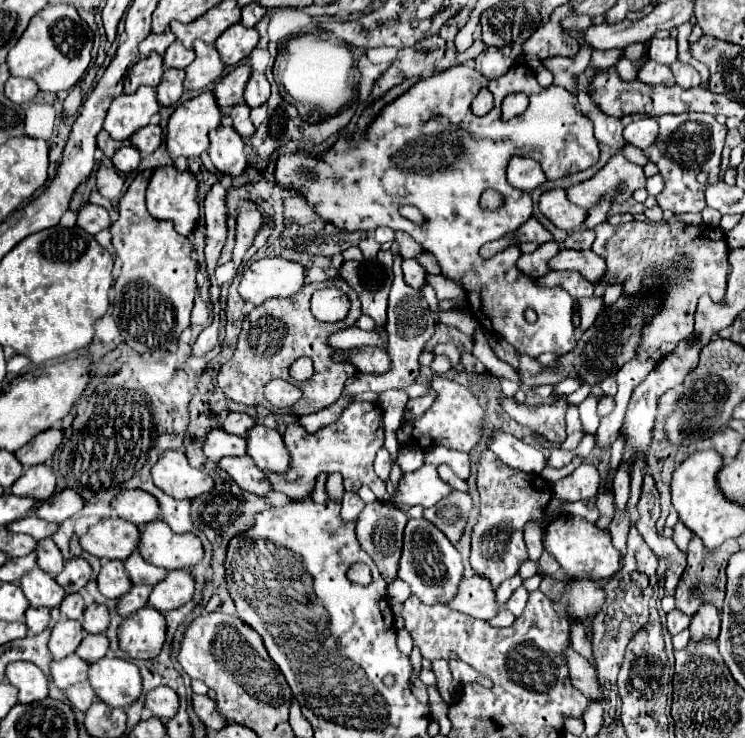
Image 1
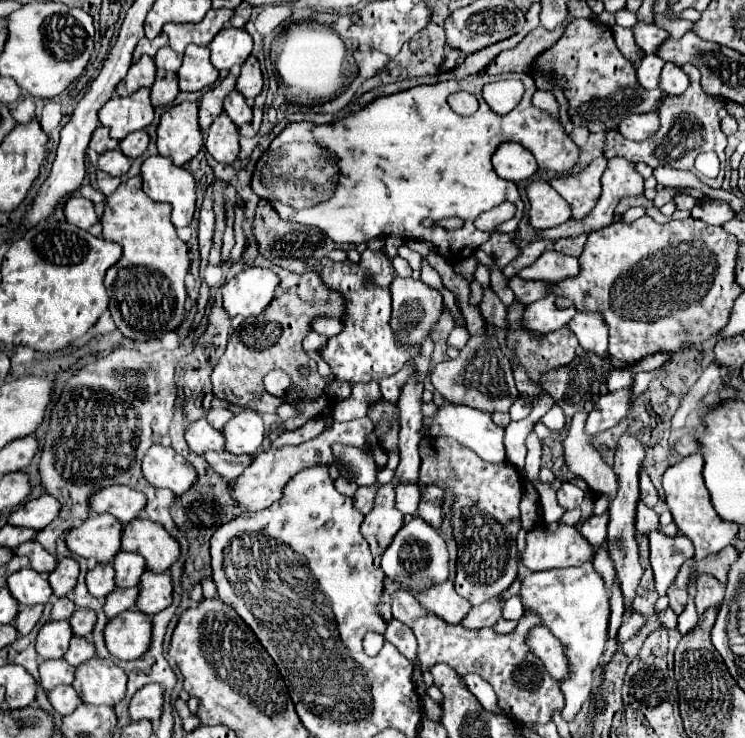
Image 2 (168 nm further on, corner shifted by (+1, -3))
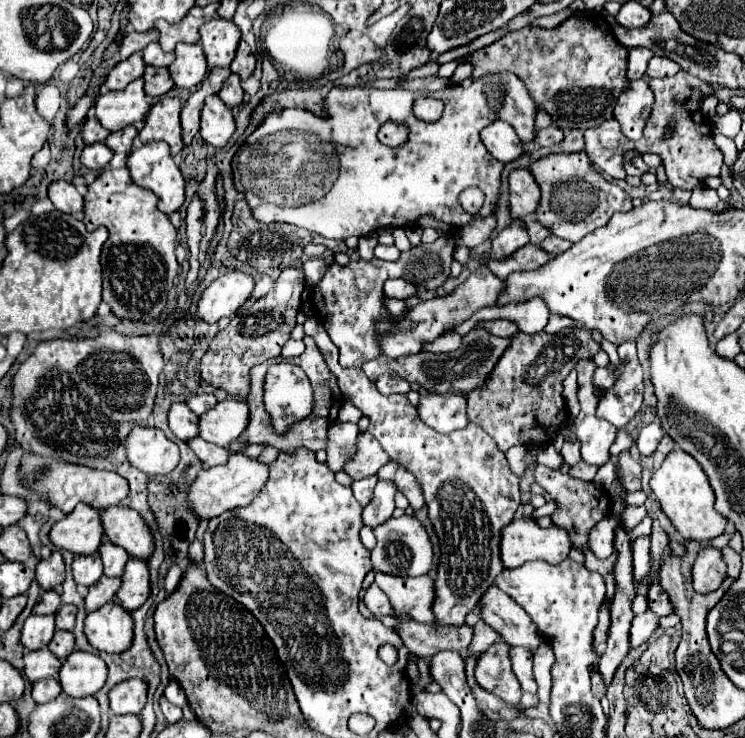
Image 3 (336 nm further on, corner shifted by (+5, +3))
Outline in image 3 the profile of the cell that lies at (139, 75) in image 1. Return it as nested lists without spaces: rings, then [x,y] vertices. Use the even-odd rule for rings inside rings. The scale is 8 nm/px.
[[[135,53],[131,55],[129,59],[125,61],[119,61],[107,75],[105,79],[105,87],[107,89],[123,89],[127,87],[131,81],[139,79],[145,71],[145,63],[143,63],[143,57],[141,53]]]

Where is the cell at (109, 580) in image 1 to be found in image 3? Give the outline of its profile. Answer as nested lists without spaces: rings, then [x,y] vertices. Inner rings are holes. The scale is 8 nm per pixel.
[[[97,553],[77,555],[73,559],[73,579],[77,585],[89,587],[91,583],[99,581],[101,575],[103,575],[103,565],[101,565],[101,559]]]

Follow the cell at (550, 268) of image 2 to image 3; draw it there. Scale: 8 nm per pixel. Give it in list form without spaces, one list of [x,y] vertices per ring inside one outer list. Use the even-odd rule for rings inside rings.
[[[523,245],[519,251],[515,251],[513,255],[505,257],[505,259],[491,259],[487,261],[487,269],[497,275],[499,279],[507,279],[507,275],[515,273],[515,271],[527,271],[527,269],[539,269],[541,265],[545,265],[549,259],[553,259],[555,255],[547,255],[545,251],[541,251],[537,245]]]

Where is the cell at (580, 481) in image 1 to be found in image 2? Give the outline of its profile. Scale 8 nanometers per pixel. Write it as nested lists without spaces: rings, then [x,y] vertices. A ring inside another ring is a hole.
[[[563,481],[559,491],[557,491],[557,501],[565,507],[565,509],[573,509],[579,507],[585,499],[585,491],[577,485],[573,485],[571,481]]]

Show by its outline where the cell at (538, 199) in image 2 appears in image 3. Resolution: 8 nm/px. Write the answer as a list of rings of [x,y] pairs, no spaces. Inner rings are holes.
[[[513,169],[509,173],[509,213],[513,219],[521,219],[535,213],[539,203],[539,187],[527,169]]]

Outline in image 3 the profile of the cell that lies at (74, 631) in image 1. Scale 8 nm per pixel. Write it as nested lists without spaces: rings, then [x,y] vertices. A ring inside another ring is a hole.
[[[29,615],[21,629],[21,643],[25,649],[35,651],[47,647],[55,633],[55,617],[53,615]]]

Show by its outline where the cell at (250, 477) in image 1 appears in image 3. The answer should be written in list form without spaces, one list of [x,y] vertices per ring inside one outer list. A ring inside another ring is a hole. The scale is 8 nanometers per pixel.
[[[201,437],[189,439],[187,445],[193,449],[193,453],[195,453],[201,461],[209,463],[209,467],[219,465],[219,463],[225,463],[227,457],[229,457],[229,451],[225,451],[223,447],[217,447],[215,443],[207,443],[207,441],[201,439]]]

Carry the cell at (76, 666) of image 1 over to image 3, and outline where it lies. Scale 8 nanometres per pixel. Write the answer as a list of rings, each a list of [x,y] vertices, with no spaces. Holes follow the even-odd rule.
[[[37,649],[37,651],[27,651],[23,655],[23,673],[27,675],[29,681],[37,681],[43,677],[55,677],[61,667],[61,659],[55,659],[49,649]]]

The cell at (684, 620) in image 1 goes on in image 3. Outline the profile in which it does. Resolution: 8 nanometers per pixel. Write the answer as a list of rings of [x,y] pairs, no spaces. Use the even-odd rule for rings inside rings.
[[[645,611],[643,615],[637,615],[637,617],[633,619],[631,631],[629,631],[631,647],[643,645],[643,643],[653,635],[655,629],[657,629],[657,617],[651,615],[651,611]]]

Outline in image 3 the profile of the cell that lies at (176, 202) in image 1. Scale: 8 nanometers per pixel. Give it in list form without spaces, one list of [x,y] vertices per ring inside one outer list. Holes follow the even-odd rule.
[[[151,141],[151,143],[141,145],[139,149],[133,149],[129,153],[129,157],[127,157],[127,167],[131,171],[131,179],[139,187],[147,187],[147,189],[151,189],[159,197],[159,203],[157,203],[159,211],[169,215],[169,213],[177,211],[183,205],[183,199],[185,199],[185,179],[183,179],[179,167],[175,165],[175,161],[171,157],[167,143]]]

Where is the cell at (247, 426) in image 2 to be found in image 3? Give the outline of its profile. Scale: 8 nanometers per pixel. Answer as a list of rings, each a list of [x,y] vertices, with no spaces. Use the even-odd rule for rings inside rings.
[[[223,399],[199,417],[199,437],[219,447],[227,447],[247,427],[249,407],[241,399]]]

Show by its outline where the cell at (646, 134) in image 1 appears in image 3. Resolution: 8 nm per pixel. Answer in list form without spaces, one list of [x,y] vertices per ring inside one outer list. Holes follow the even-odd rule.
[[[629,81],[629,87],[619,95],[615,105],[615,119],[629,139],[639,139],[653,107],[653,91],[647,81]]]

